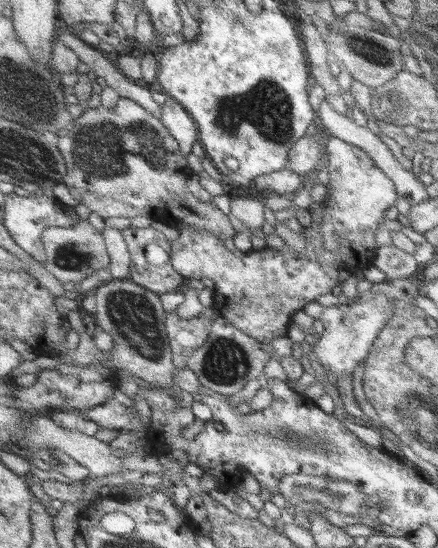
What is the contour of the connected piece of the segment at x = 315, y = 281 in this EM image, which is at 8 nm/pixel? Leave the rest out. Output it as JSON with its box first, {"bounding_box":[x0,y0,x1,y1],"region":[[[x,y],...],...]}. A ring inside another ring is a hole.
{"bounding_box":[172,136,397,345],"region":[[[331,136],[326,150],[329,159],[327,167],[330,170],[330,190],[324,201],[324,216],[320,229],[324,240],[323,253],[319,254],[317,246],[307,237],[307,249],[301,252],[266,248],[239,256],[229,250],[225,241],[215,233],[191,228],[180,230],[179,239],[172,242],[172,264],[183,276],[193,279],[208,277],[214,281],[216,294],[213,310],[219,310],[220,316],[227,318],[239,330],[268,345],[279,336],[291,336],[291,324],[297,323],[296,312],[303,312],[305,306],[309,306],[323,294],[331,294],[333,288],[339,286],[341,268],[354,272],[355,268],[369,268],[372,265],[377,250],[375,230],[383,222],[385,210],[397,200],[393,181],[381,169],[371,164],[372,158],[363,148]]]}

